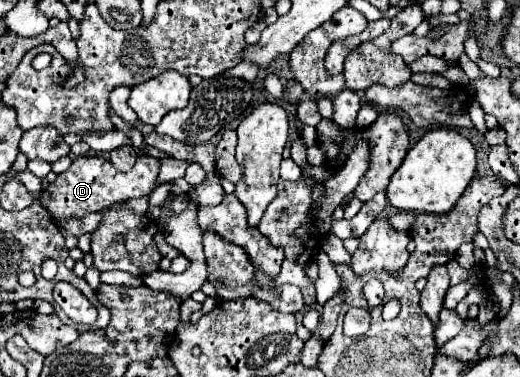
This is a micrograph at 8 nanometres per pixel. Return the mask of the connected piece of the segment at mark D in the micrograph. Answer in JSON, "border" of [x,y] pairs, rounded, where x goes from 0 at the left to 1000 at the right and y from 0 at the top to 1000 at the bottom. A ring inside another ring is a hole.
{"border":[[[150,416],[138,427],[131,454],[115,459],[108,480],[96,485],[88,507],[81,507],[77,538],[108,581],[162,576],[169,565],[208,554],[215,538],[288,517],[300,496],[300,475],[304,475],[304,422],[296,416],[265,416],[262,438],[238,459],[223,454],[223,443],[196,416]]]}

